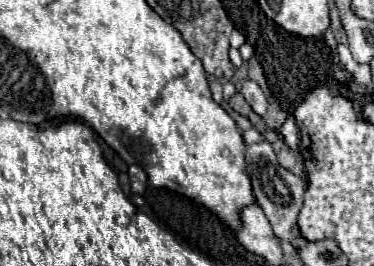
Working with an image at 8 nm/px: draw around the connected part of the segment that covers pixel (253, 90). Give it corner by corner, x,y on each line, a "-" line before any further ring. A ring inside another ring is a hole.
247,80
243,82
243,88
241,88
241,94
245,96
245,100
249,102
249,106
259,114
259,116
265,116
267,112
267,104
265,104
265,94
261,92
259,84
253,82
253,80

